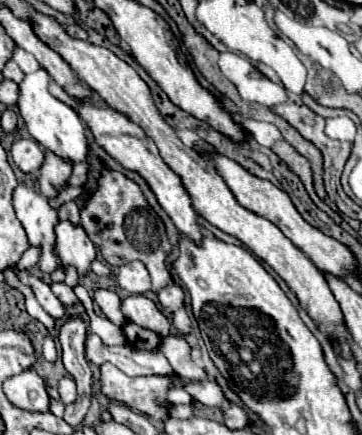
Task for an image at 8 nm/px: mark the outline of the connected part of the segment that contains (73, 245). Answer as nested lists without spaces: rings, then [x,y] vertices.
[[[59,222],[55,226],[55,234],[57,234],[57,254],[59,254],[59,262],[63,268],[73,266],[77,270],[79,276],[85,276],[91,270],[91,262],[97,256],[97,248],[93,246],[93,242],[89,240],[89,236],[85,234],[85,230],[81,226],[73,226],[71,222]]]

